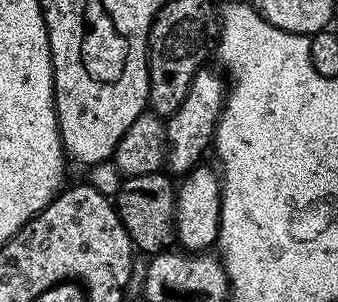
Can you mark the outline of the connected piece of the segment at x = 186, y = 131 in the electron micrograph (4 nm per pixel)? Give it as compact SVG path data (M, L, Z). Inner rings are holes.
M204 67L193 75L189 83L189 91L185 91L185 99L181 99L181 107L166 118L167 126L167 159L165 169L168 174L182 179L204 160L203 152L212 148L215 140L215 128L219 126L219 116L227 96L228 86L225 77L218 68Z

